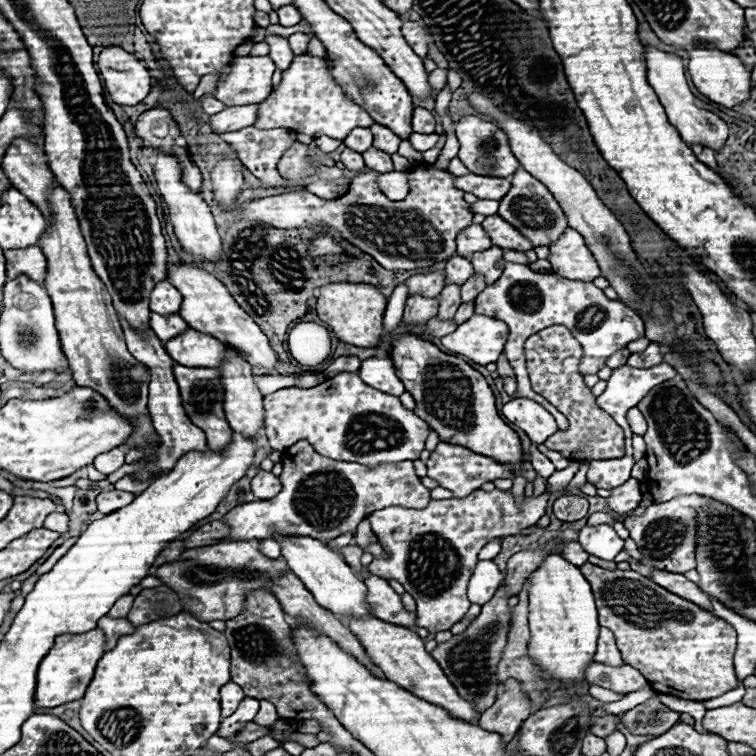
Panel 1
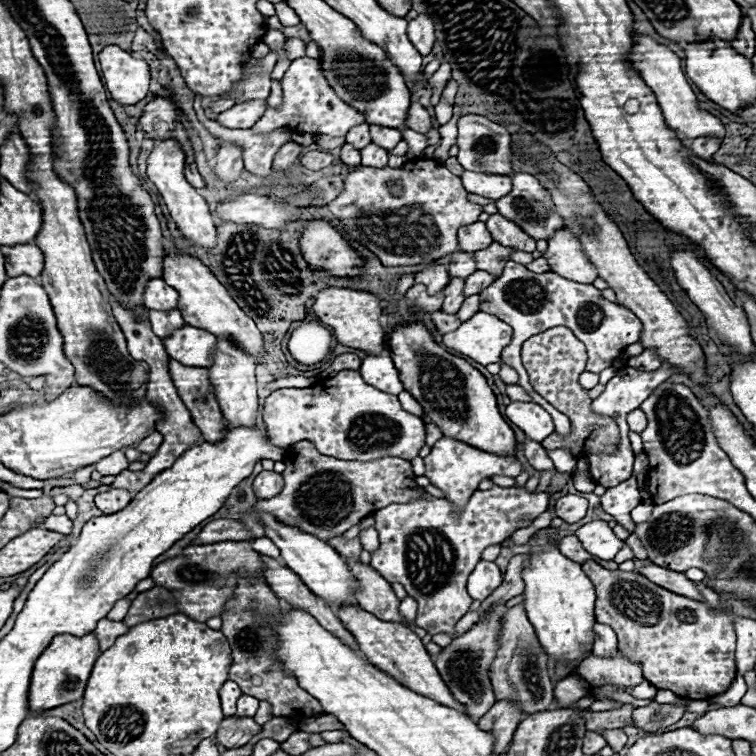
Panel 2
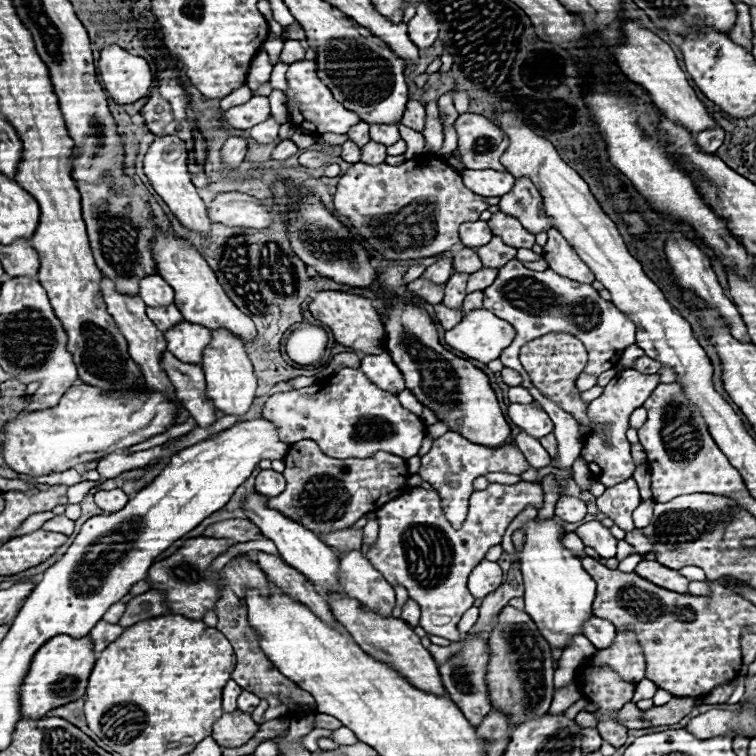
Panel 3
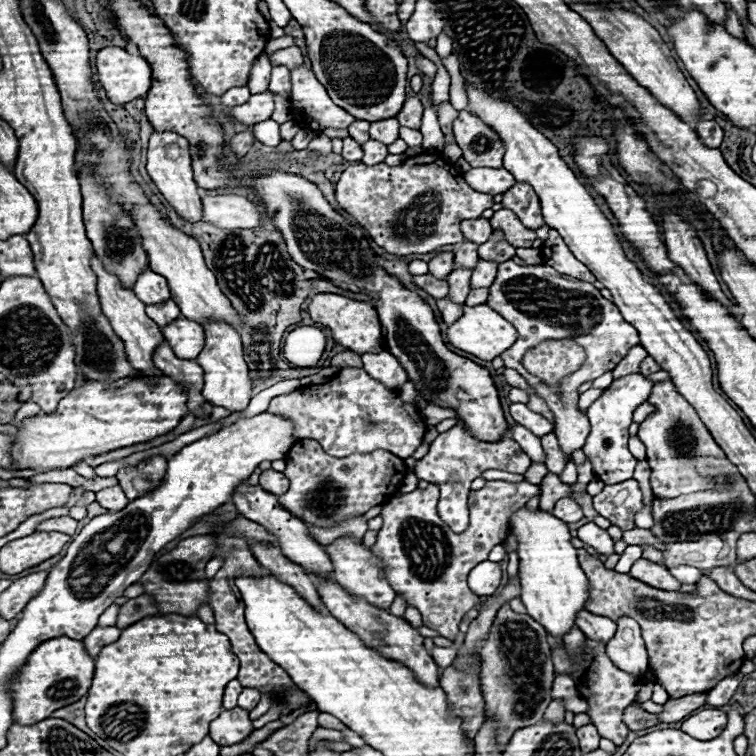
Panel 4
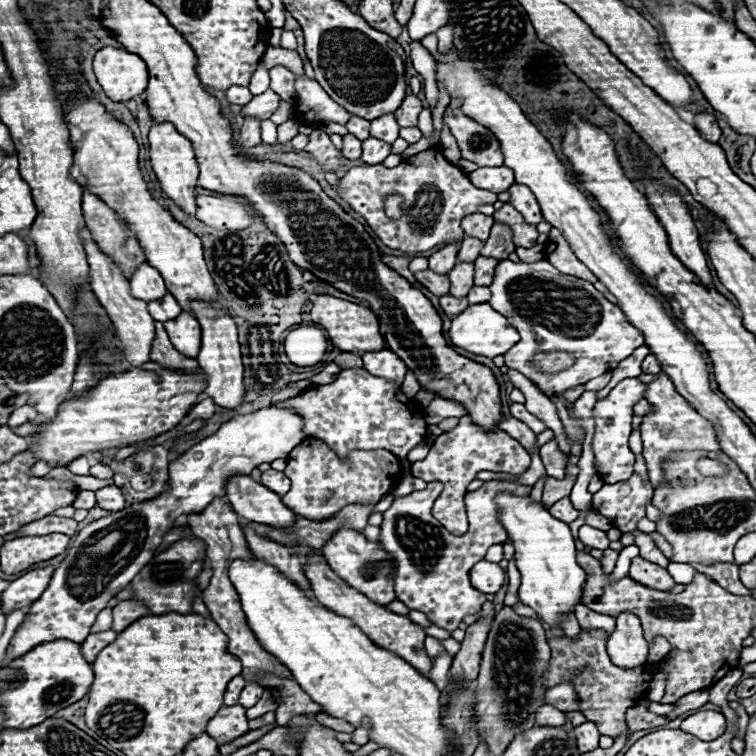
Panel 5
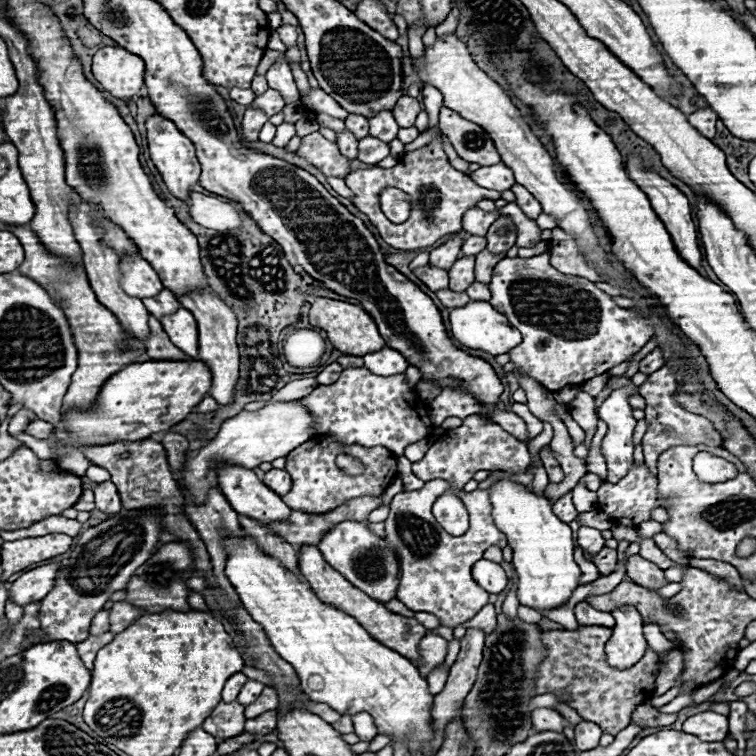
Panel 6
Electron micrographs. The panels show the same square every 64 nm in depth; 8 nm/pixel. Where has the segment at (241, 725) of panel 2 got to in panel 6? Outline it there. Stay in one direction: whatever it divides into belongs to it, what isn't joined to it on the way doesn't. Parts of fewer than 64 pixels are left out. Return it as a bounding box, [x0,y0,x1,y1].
[202,702,246,742]

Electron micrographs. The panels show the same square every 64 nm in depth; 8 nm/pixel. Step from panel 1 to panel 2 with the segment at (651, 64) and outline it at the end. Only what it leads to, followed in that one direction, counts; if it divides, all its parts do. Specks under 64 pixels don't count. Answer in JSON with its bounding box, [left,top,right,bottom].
[632,34,724,140]

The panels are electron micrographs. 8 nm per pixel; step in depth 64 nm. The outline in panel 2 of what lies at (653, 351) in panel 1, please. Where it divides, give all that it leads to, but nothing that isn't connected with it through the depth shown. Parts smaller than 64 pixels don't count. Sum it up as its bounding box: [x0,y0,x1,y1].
[626,350,662,370]

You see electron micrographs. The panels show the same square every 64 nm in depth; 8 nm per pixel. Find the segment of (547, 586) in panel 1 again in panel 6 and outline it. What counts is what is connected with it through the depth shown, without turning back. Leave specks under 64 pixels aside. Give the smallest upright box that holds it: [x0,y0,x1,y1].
[490,480,582,610]

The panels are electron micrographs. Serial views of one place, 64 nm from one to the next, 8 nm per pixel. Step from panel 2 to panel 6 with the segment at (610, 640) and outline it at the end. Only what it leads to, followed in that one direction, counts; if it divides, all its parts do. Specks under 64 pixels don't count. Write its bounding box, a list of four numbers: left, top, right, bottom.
[574,602,614,628]

